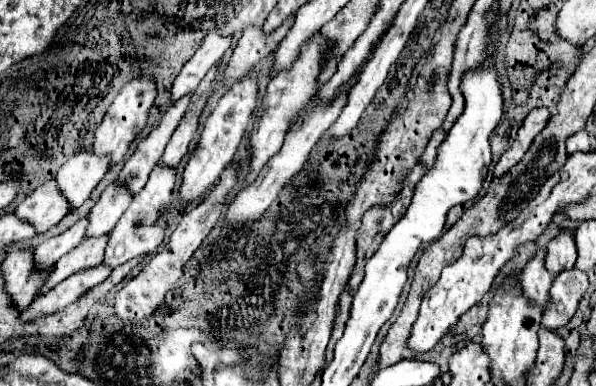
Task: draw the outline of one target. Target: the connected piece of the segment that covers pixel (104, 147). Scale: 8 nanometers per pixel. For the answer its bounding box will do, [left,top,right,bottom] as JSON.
[92,75,156,167]

